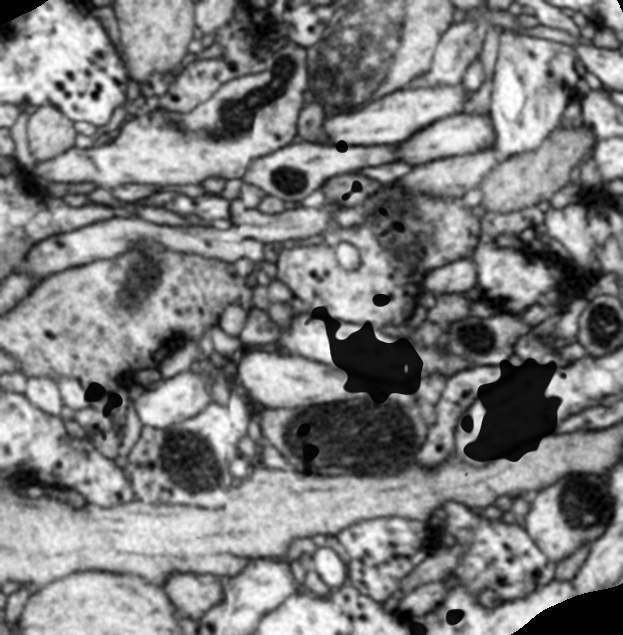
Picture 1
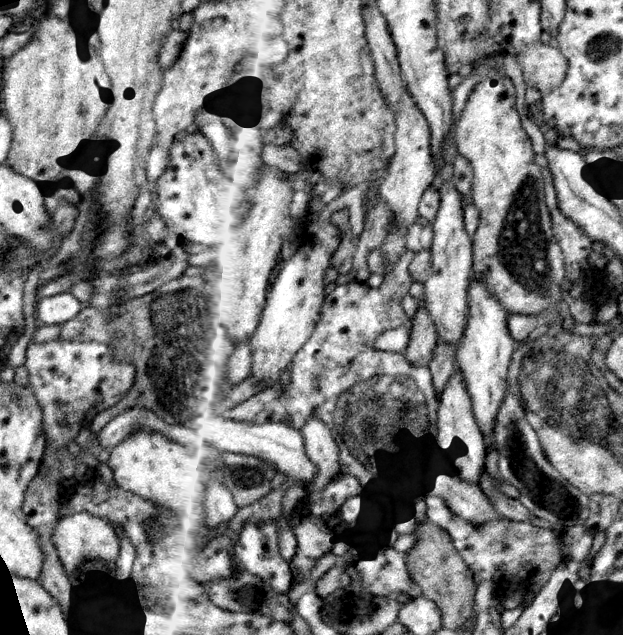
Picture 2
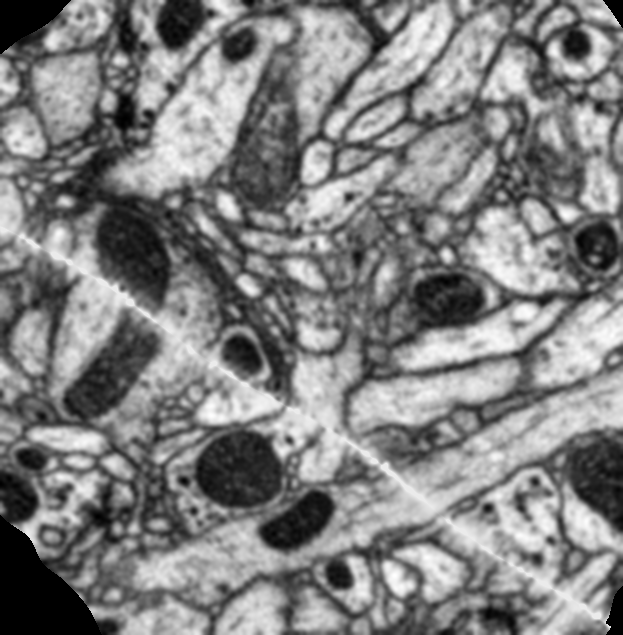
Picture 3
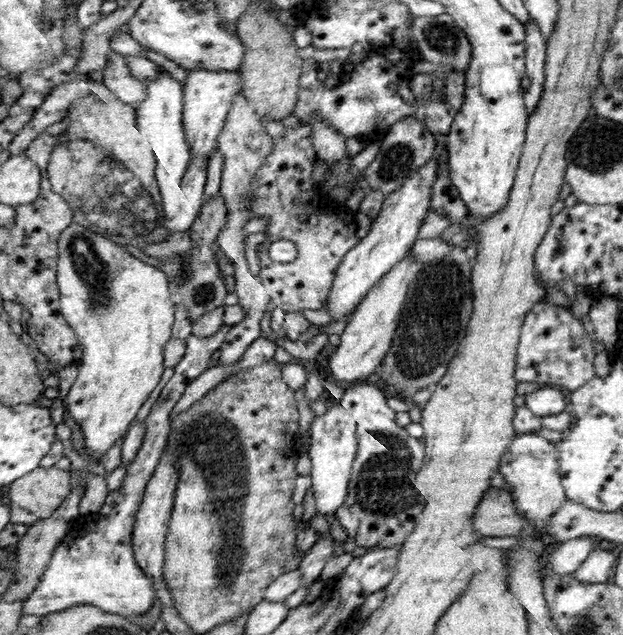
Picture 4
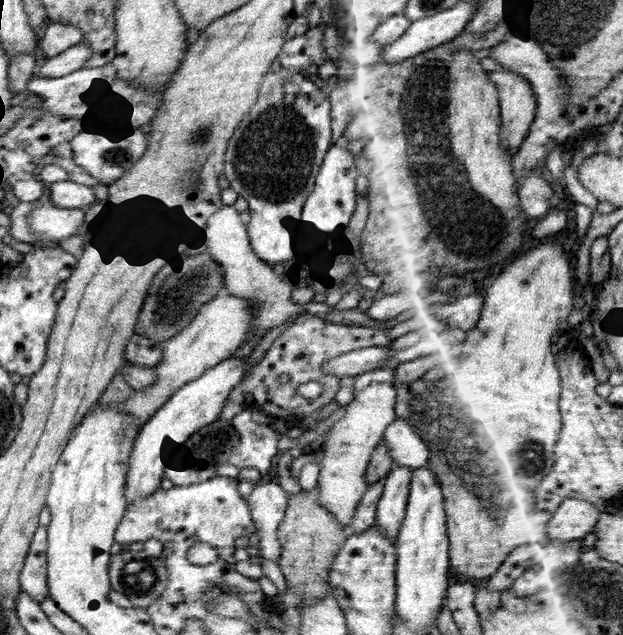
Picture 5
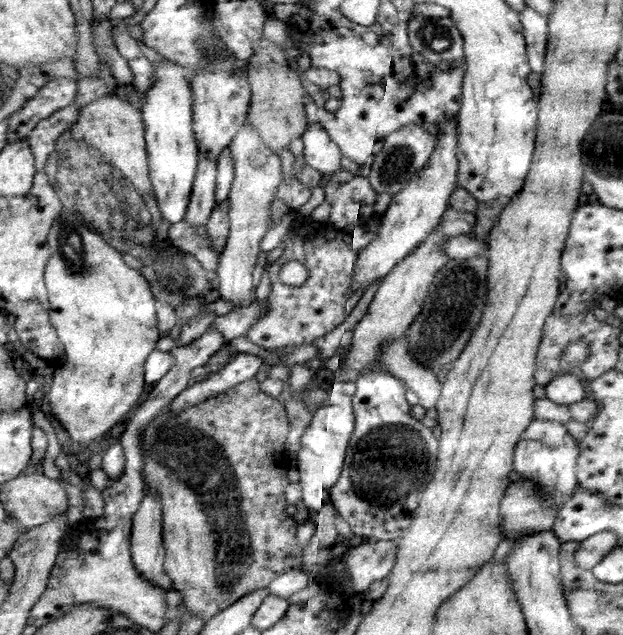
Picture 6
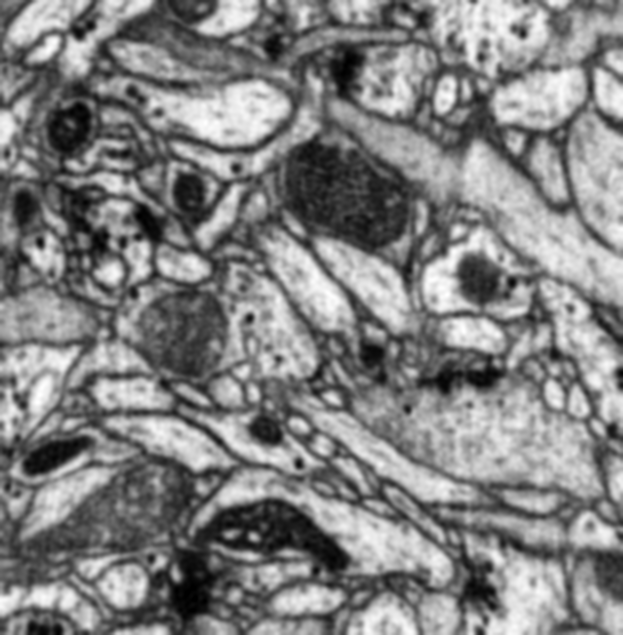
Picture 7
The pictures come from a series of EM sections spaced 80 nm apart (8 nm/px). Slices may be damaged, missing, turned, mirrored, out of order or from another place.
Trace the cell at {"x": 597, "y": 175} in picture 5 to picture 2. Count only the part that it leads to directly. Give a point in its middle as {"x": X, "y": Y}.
{"x": 542, "y": 67}

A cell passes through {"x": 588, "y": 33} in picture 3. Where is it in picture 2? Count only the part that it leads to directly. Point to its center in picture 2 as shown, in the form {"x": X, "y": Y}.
{"x": 421, "y": 618}

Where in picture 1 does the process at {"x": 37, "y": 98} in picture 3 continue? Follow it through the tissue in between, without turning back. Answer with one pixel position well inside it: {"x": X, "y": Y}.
{"x": 154, "y": 29}

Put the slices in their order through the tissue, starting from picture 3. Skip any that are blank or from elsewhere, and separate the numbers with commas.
3, 5, 6, 4, 1, 7, 2

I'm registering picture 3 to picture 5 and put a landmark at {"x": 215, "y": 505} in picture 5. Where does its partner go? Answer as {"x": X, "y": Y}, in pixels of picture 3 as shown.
{"x": 492, "y": 245}

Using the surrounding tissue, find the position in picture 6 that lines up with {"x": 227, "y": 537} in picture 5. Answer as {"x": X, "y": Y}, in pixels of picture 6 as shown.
{"x": 347, "y": 106}

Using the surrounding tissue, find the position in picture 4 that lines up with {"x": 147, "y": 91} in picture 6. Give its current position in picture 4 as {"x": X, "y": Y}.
{"x": 135, "y": 82}

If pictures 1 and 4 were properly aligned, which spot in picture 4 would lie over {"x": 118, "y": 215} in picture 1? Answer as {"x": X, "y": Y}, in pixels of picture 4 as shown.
{"x": 152, "y": 451}

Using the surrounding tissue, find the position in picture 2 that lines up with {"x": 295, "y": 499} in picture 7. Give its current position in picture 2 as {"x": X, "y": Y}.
{"x": 489, "y": 243}

